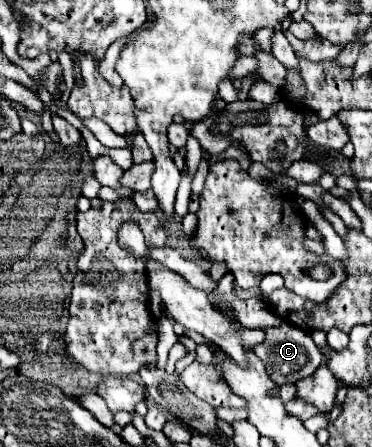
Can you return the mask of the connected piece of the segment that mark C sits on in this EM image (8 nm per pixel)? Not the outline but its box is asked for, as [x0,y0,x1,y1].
[254,323,322,385]

